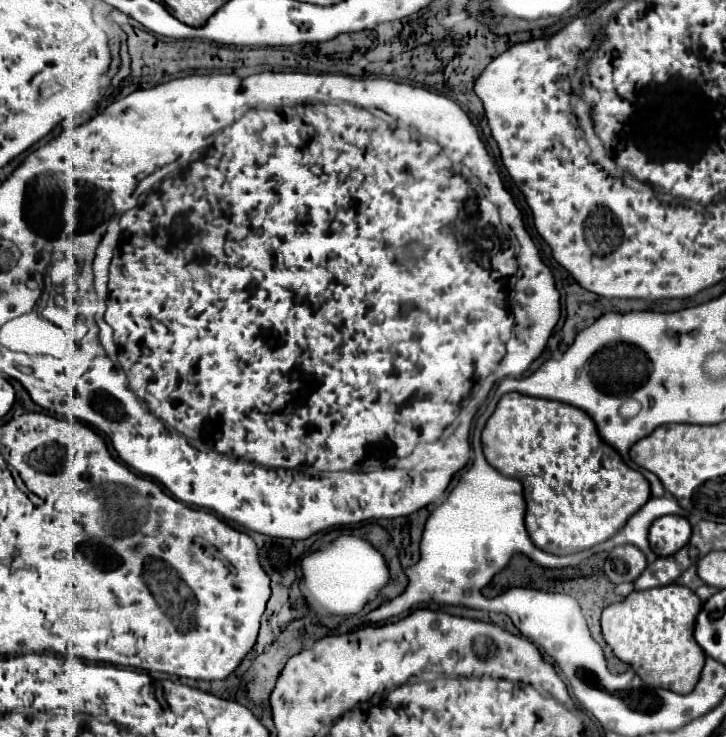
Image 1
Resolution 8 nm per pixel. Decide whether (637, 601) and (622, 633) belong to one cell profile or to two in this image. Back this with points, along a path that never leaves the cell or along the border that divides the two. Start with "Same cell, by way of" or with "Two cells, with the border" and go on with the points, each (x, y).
Same cell, by way of (627, 607)

